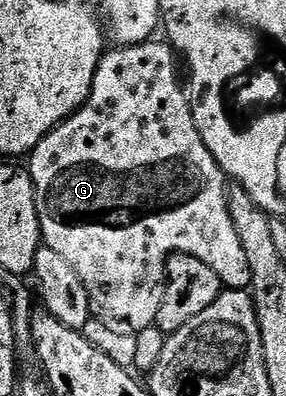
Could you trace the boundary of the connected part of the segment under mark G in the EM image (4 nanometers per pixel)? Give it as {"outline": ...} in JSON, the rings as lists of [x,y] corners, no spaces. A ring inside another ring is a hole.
{"outline":[[[149,40],[140,45],[126,45],[123,47],[109,48],[98,63],[98,71],[94,75],[92,90],[88,101],[81,109],[71,113],[57,129],[52,129],[34,147],[26,161],[28,174],[32,176],[34,183],[34,195],[38,207],[38,223],[40,224],[40,236],[43,244],[49,249],[58,251],[70,267],[82,279],[82,283],[88,292],[88,298],[93,306],[100,309],[105,318],[113,322],[125,321],[127,328],[139,331],[144,328],[155,326],[158,307],[162,303],[164,286],[166,284],[166,270],[168,261],[175,253],[182,255],[194,255],[194,259],[202,259],[206,267],[210,267],[218,275],[221,286],[224,289],[247,290],[252,284],[252,272],[250,263],[246,263],[246,251],[242,251],[242,239],[238,239],[238,231],[234,231],[234,219],[230,219],[228,202],[226,200],[226,178],[216,160],[210,155],[202,135],[198,135],[193,129],[192,118],[188,114],[188,106],[176,90],[175,78],[172,77],[172,60],[168,49],[153,45]]]}

